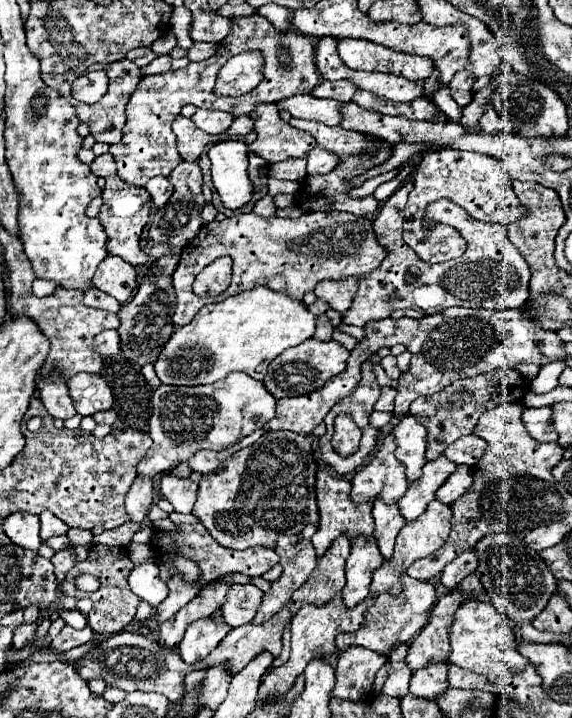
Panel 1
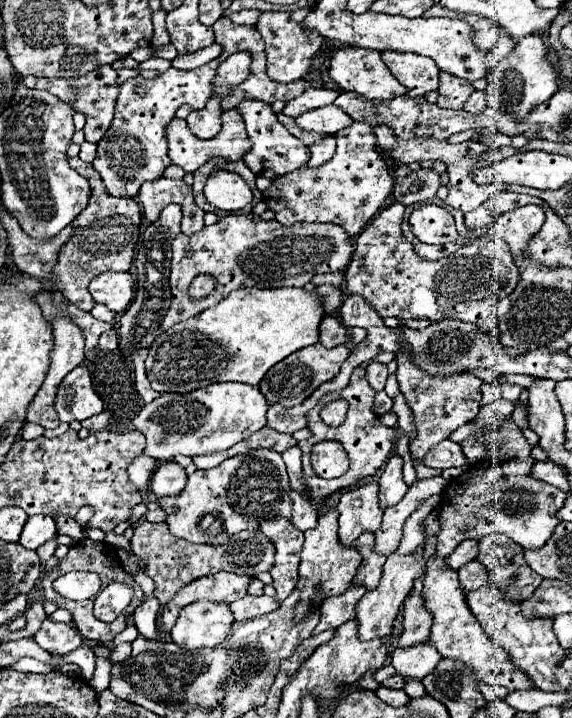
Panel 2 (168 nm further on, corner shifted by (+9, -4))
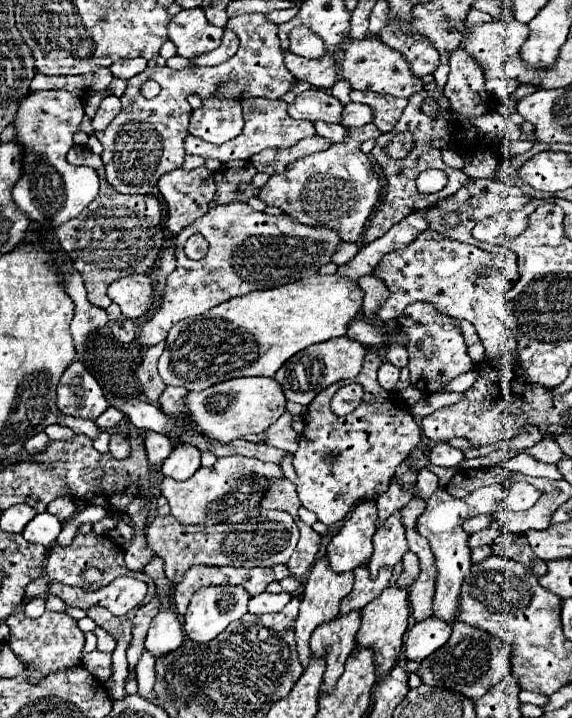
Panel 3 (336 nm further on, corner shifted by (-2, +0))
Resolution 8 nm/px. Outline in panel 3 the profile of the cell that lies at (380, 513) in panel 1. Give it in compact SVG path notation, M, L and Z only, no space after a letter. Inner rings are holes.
M359 567L353 573L355 573L353 591L341 601L339 615L347 615L351 611L363 609L363 605L367 605L369 601L379 597L379 593L389 585L389 579L391 579L391 571L387 571L387 569L381 569L377 579L369 579L367 567Z

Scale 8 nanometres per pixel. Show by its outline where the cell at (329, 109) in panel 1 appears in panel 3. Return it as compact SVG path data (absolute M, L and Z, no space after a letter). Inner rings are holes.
M349 103L343 109L343 125L345 127L363 127L367 123L373 123L373 113L363 103Z

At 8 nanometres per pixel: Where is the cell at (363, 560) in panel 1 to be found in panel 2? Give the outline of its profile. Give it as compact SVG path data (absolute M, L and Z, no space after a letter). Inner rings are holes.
M350 585L348 591L336 595L336 597L326 597L326 601L322 601L322 605L320 605L320 623L316 625L316 629L312 633L318 635L320 631L340 627L348 619L354 619L356 617L354 605L364 593L366 593L366 589L360 589L360 585Z

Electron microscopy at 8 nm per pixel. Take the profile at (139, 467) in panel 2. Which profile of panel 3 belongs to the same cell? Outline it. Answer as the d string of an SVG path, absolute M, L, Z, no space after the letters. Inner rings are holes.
M145 431L145 451L147 451L149 463L153 463L153 465L163 463L165 457L171 453L171 449L173 449L173 445L171 445L169 437L163 437L161 433Z

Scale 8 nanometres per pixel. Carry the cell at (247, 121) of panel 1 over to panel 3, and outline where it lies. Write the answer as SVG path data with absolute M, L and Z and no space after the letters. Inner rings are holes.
M251 97L251 99L241 99L243 105L243 117L245 117L245 127L243 133L223 145L213 145L207 141L199 141L199 137L189 135L185 139L185 151L191 155L201 155L201 157L213 157L219 161L233 161L233 159L243 159L247 161L249 157L261 153L263 149L287 149L289 145L295 145L299 139L315 135L315 127L311 121L297 121L287 115L287 103L283 101L271 101L263 97Z

